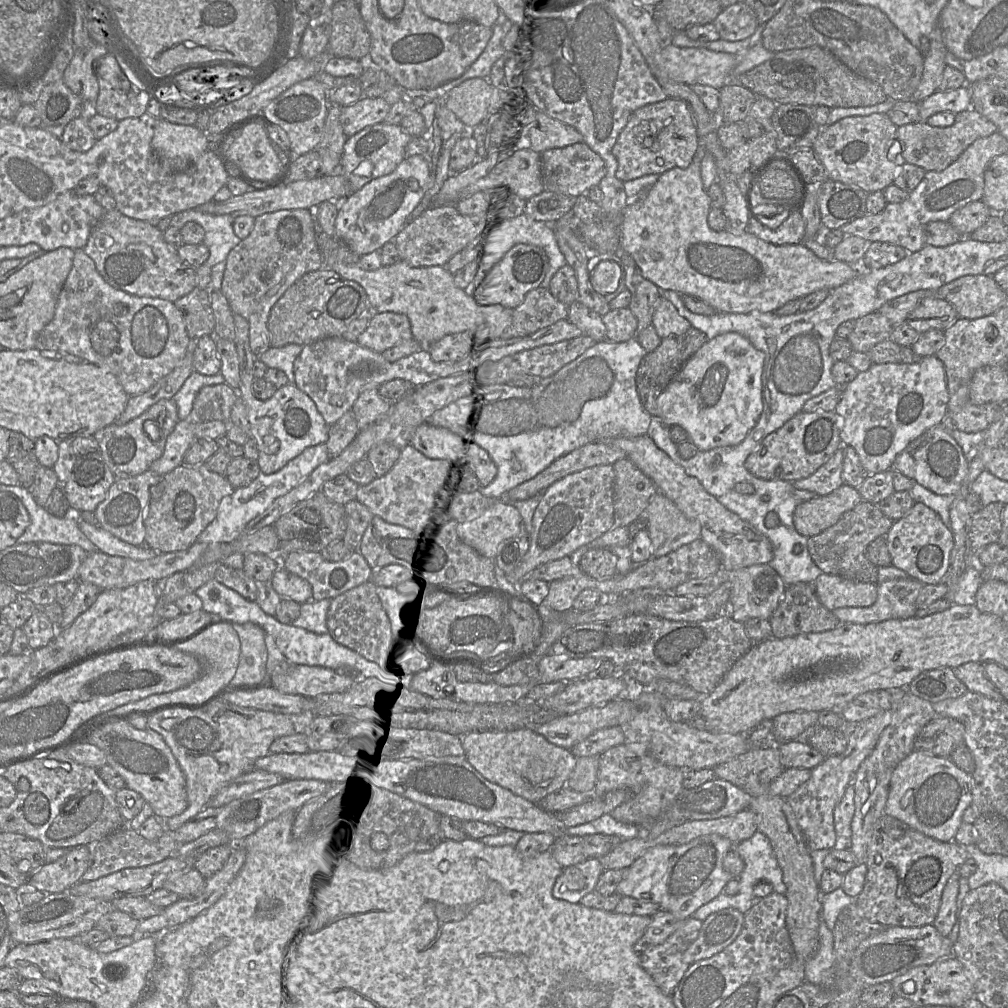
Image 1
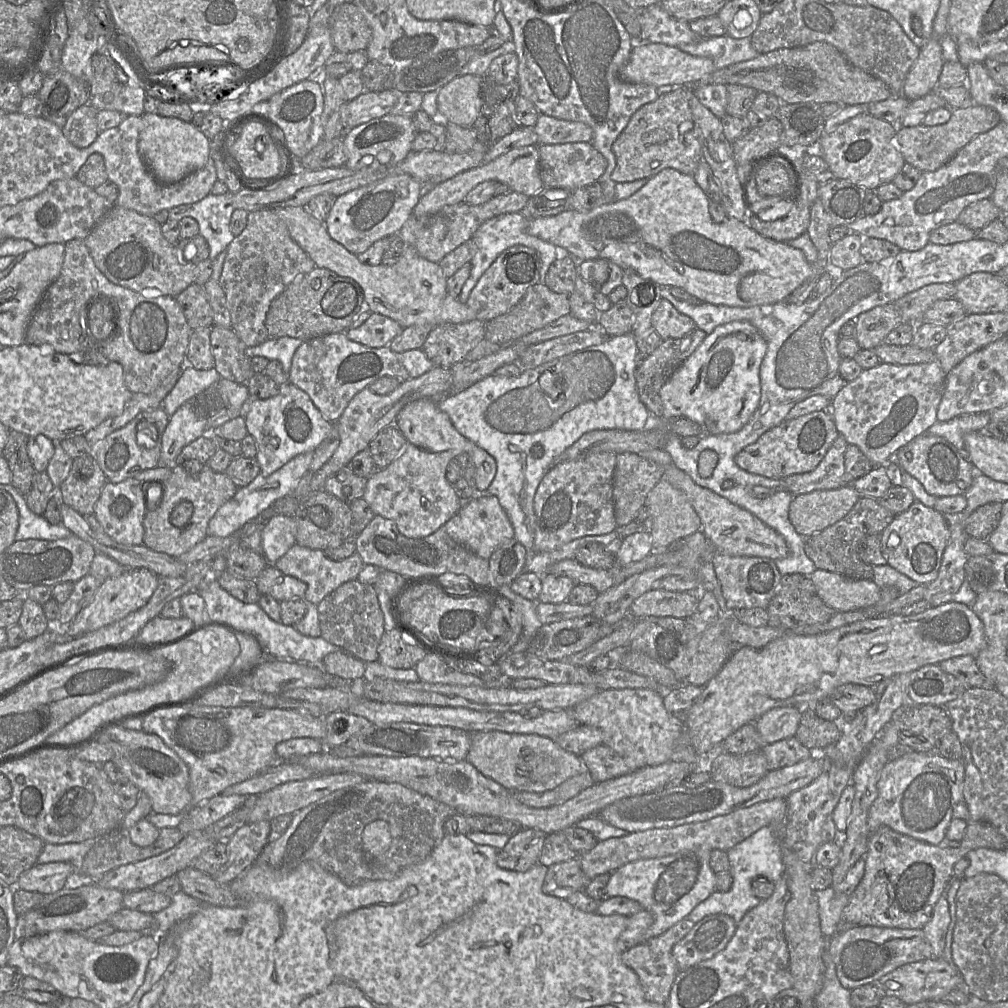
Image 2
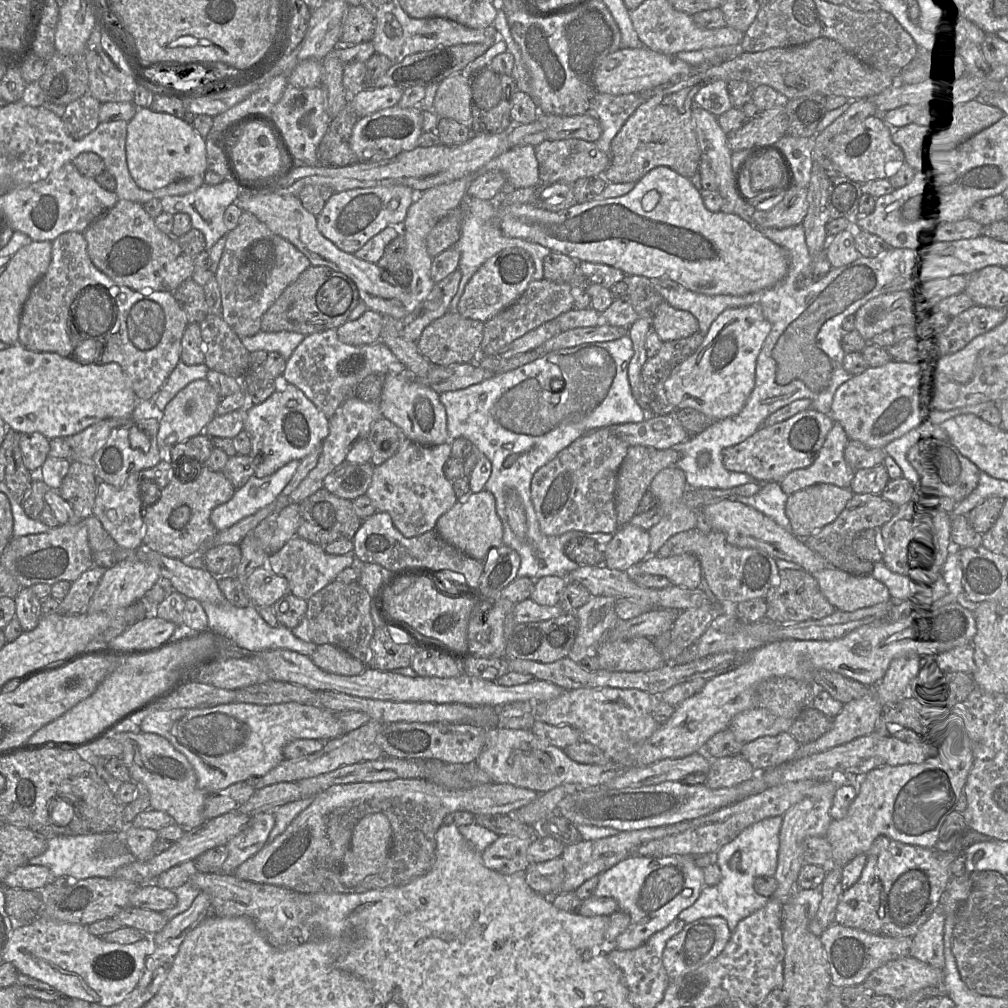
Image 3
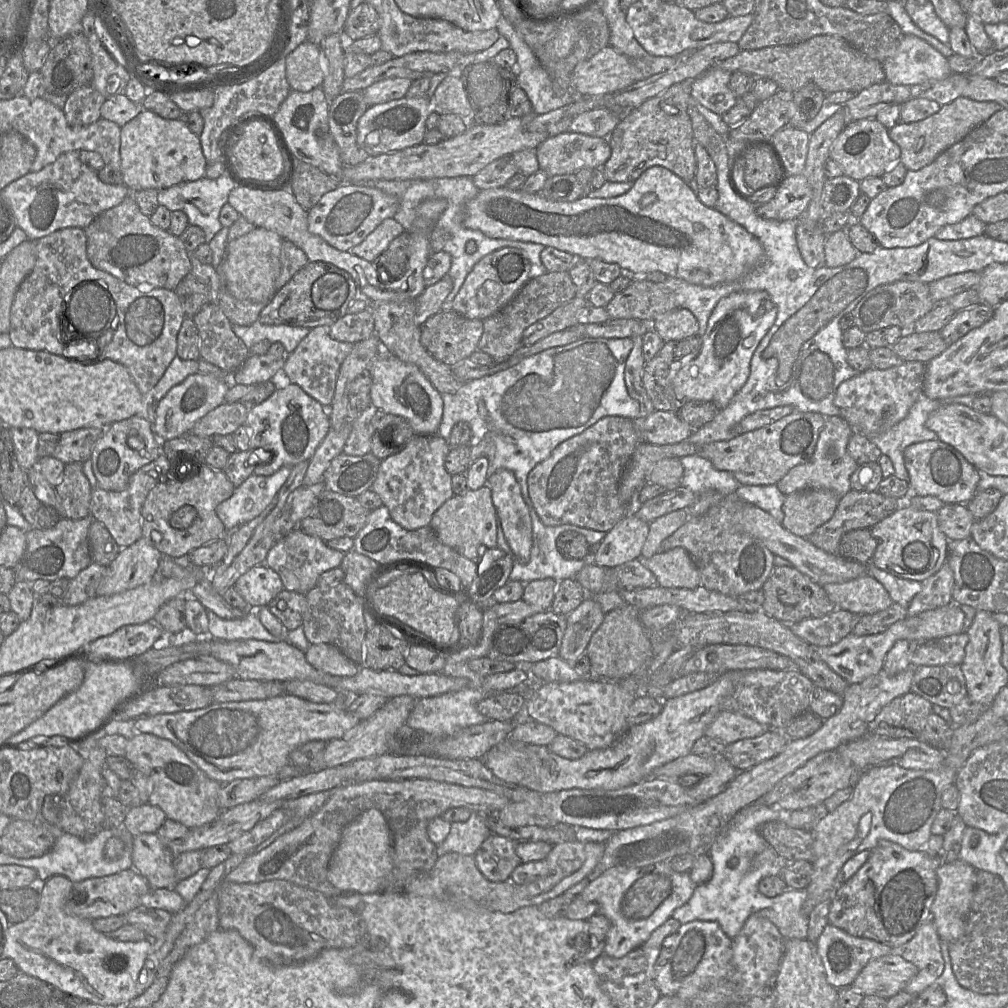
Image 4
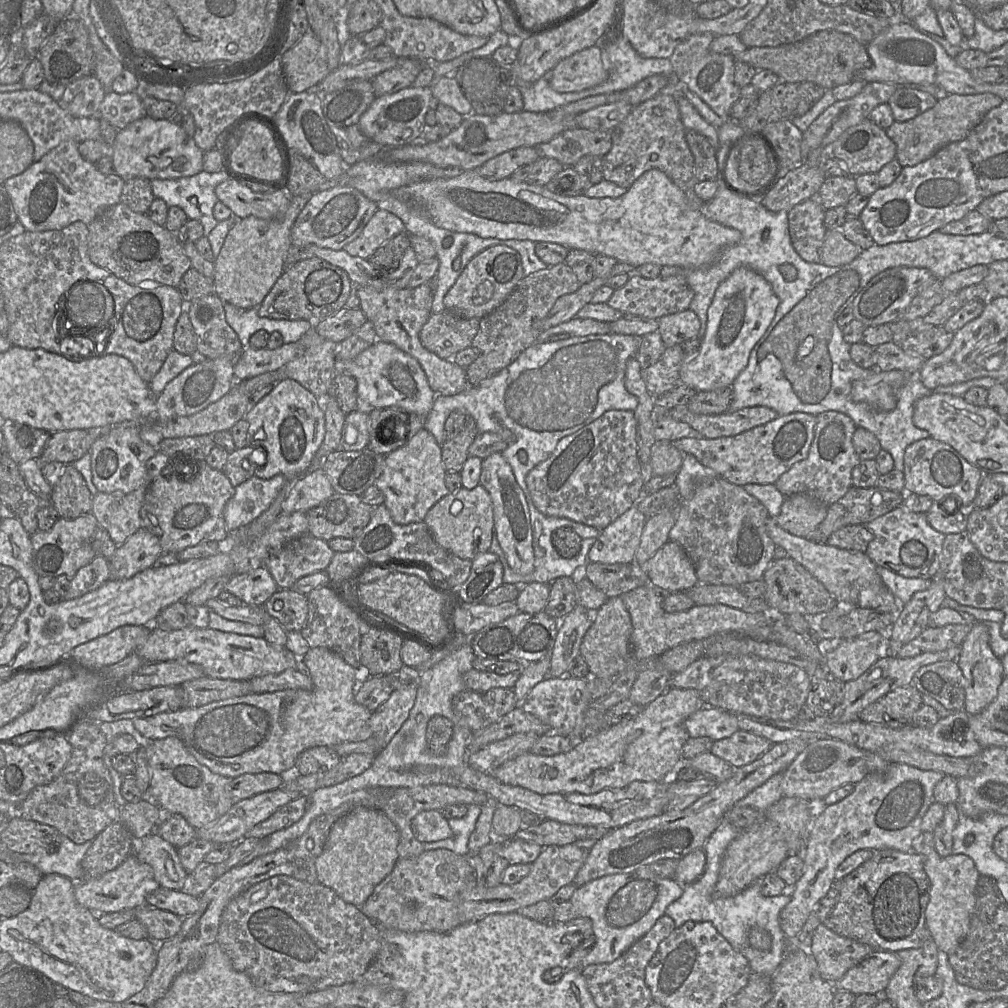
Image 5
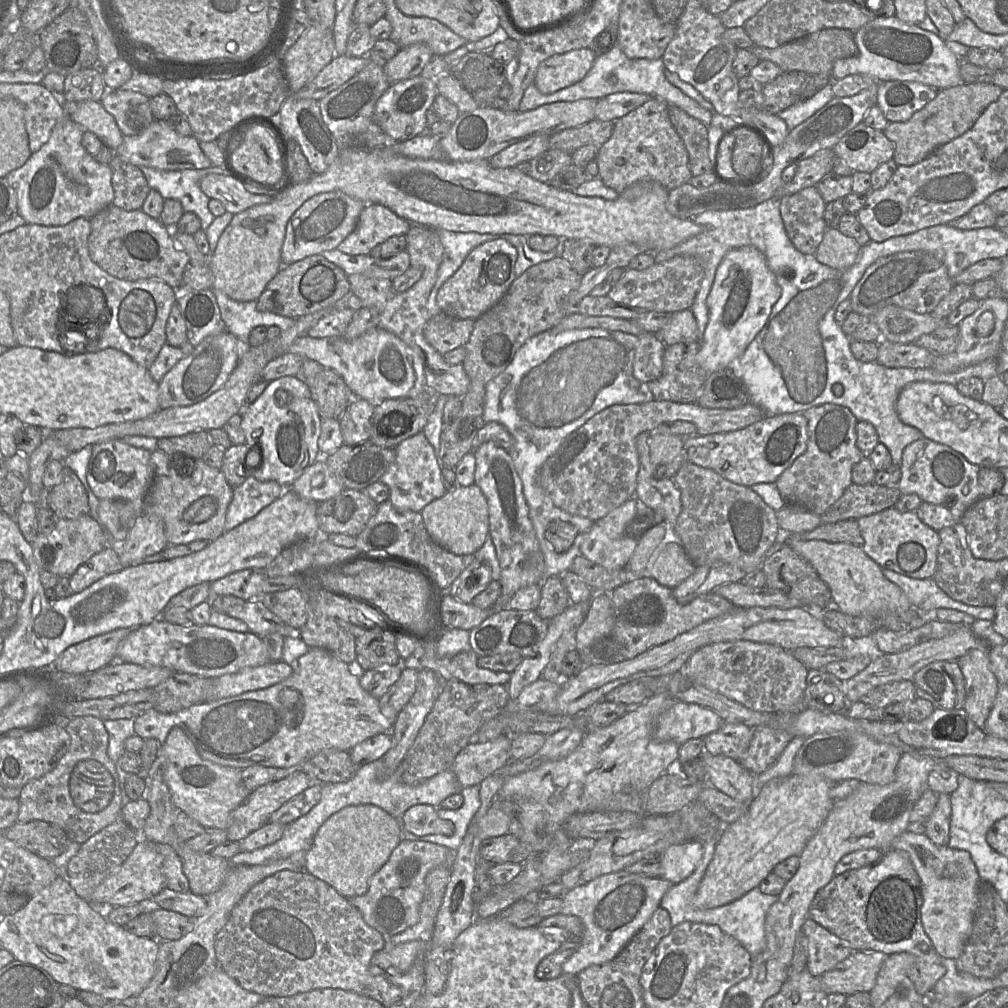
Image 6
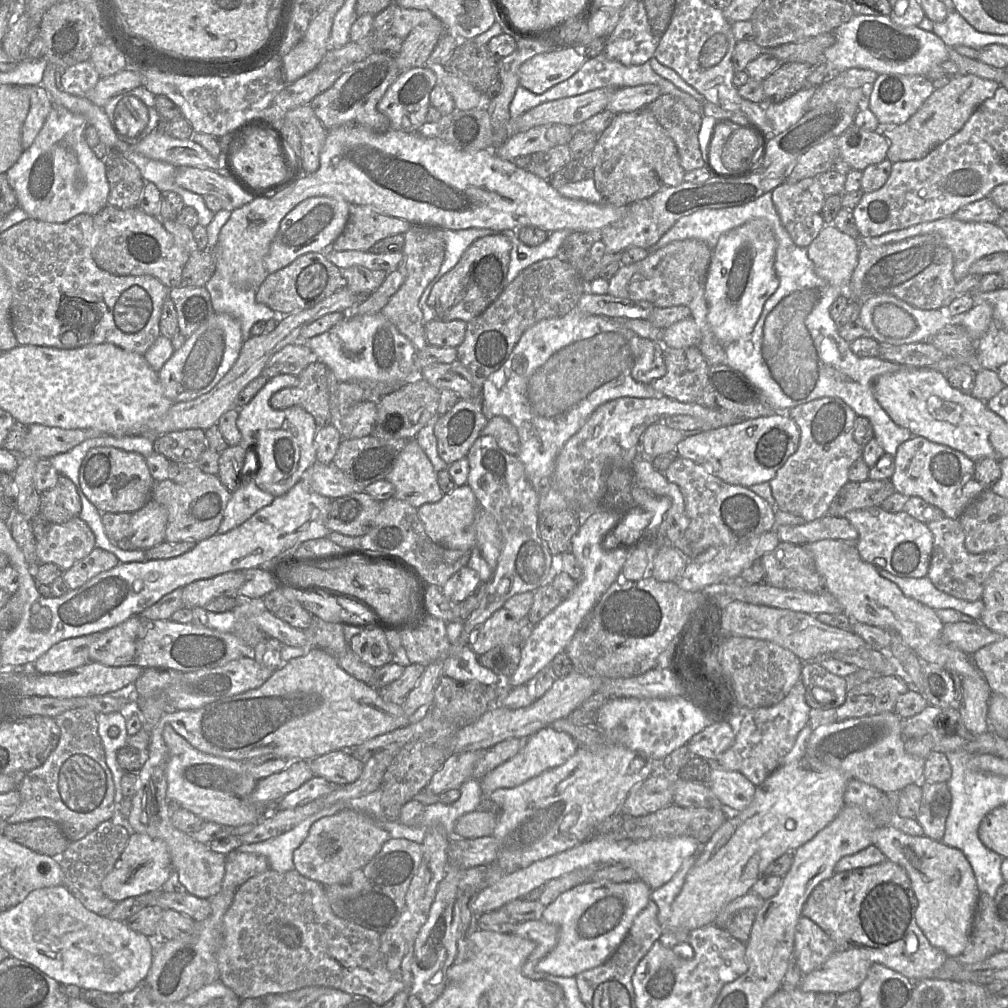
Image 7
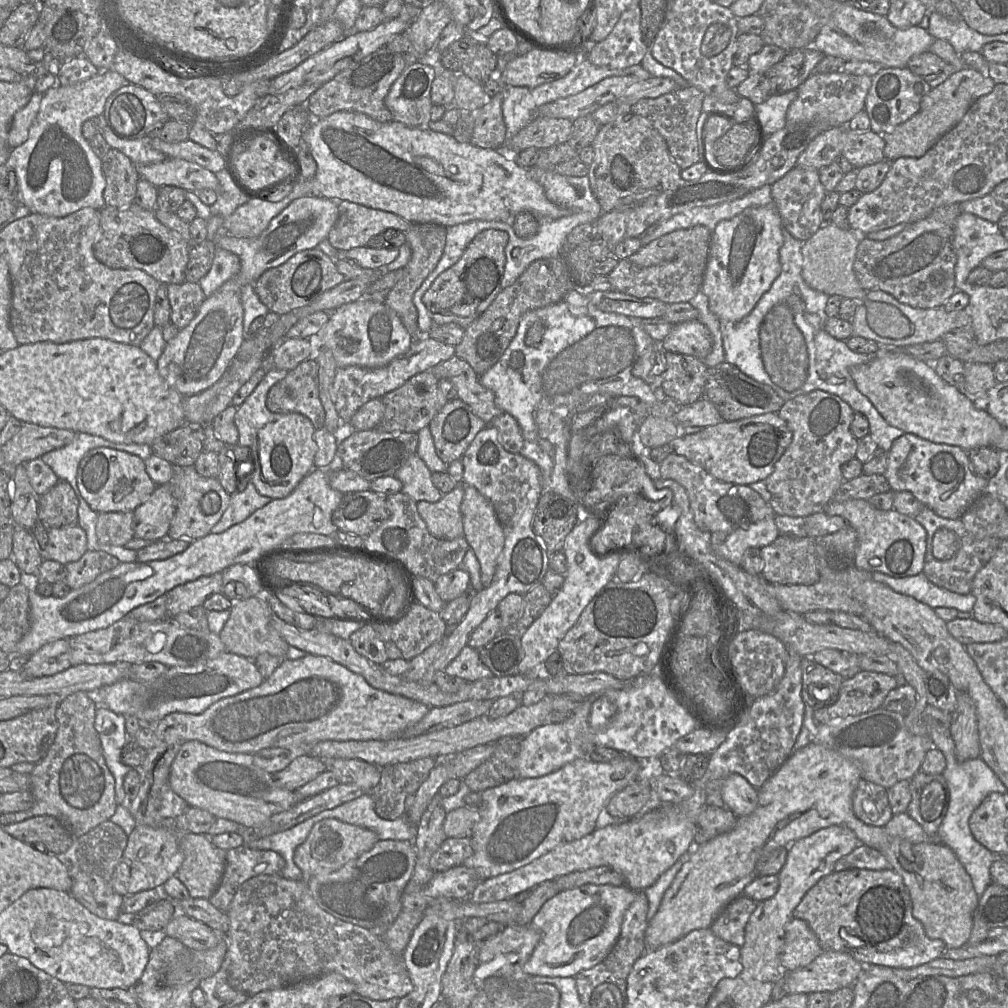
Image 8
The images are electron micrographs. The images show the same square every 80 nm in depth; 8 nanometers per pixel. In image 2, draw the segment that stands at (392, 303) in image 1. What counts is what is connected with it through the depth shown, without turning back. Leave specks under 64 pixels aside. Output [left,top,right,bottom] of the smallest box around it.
[273,206,477,328]

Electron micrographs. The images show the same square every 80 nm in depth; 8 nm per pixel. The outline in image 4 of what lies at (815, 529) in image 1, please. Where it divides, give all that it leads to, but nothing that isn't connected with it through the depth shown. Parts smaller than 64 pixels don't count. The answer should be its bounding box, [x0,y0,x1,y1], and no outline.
[781,489,839,537]

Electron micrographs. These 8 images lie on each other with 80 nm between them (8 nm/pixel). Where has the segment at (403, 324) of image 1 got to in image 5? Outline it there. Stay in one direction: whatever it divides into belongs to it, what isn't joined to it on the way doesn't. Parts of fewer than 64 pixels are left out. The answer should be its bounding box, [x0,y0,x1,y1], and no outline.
[313,308,367,343]

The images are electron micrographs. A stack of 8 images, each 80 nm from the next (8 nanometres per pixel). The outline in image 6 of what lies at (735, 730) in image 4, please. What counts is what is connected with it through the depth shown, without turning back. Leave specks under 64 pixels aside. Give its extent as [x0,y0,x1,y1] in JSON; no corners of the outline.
[654,701,724,745]

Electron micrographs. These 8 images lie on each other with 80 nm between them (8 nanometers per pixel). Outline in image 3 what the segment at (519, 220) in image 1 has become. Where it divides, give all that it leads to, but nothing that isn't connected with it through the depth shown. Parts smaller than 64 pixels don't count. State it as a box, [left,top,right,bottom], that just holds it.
[449,195,551,311]

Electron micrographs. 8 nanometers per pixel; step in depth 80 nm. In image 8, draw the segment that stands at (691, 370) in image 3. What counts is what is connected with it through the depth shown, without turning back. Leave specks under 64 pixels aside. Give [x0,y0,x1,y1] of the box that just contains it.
[702,205,784,325]

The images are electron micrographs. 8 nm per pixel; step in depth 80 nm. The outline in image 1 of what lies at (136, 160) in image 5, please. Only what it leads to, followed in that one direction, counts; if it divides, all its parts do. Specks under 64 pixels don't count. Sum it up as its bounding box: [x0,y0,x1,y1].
[151,118,208,171]

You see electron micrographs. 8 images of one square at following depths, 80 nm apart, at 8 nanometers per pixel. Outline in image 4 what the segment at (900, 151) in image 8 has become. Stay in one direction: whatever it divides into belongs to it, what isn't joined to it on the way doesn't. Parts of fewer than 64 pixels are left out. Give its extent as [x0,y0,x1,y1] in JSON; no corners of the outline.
[889,97,1002,171]

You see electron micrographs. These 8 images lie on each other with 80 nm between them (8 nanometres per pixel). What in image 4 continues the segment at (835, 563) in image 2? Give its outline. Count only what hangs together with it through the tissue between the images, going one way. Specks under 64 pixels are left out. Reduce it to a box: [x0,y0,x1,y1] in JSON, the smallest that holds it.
[808,490,903,555]

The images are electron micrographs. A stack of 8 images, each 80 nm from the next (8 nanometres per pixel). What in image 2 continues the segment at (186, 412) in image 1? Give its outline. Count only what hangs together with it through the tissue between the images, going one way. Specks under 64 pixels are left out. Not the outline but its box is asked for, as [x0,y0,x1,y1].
[161,365,220,416]

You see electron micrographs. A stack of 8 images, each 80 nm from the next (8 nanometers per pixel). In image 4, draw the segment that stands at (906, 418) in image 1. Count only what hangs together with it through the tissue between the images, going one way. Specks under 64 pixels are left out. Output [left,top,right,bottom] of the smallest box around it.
[834,361,926,439]

